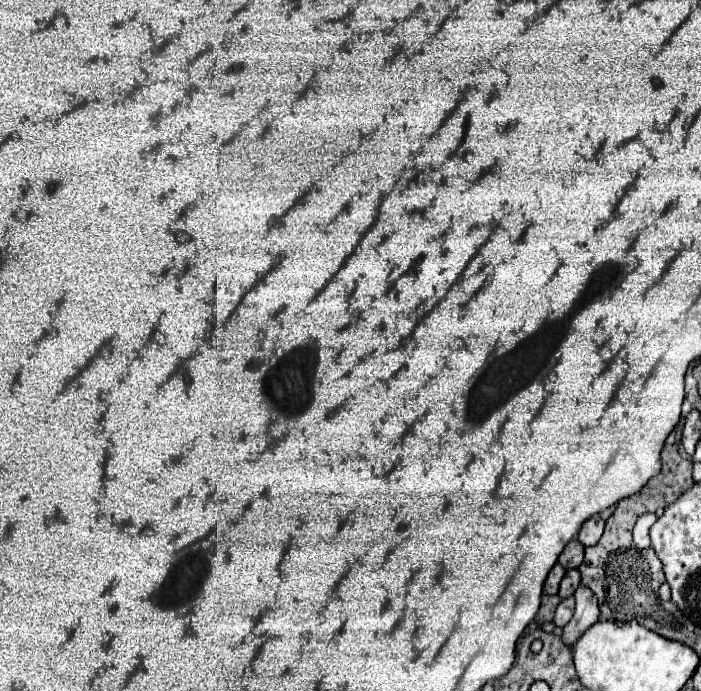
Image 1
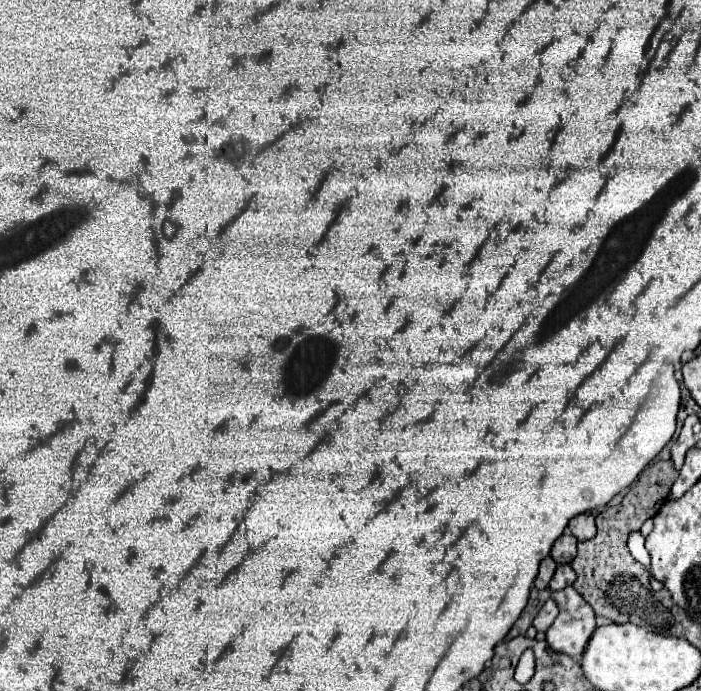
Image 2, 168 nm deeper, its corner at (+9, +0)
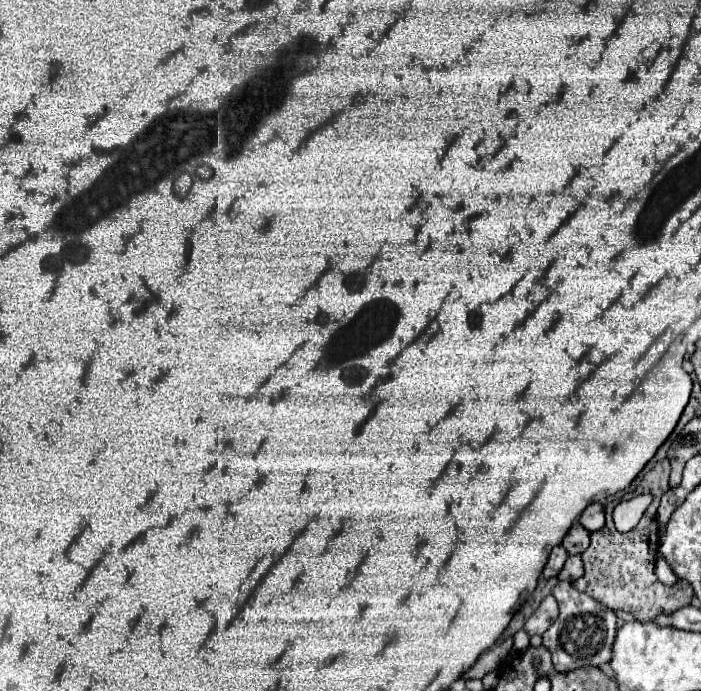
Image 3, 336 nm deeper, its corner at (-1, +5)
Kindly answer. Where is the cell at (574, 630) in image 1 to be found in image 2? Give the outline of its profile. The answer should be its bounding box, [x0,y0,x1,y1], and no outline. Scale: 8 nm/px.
[546,587,596,657]

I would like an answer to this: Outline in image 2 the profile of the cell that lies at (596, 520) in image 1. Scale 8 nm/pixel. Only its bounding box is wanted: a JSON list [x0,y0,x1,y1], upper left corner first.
[568,513,596,541]

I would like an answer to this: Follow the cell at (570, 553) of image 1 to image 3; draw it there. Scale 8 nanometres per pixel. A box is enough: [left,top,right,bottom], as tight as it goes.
[562,522,590,554]

